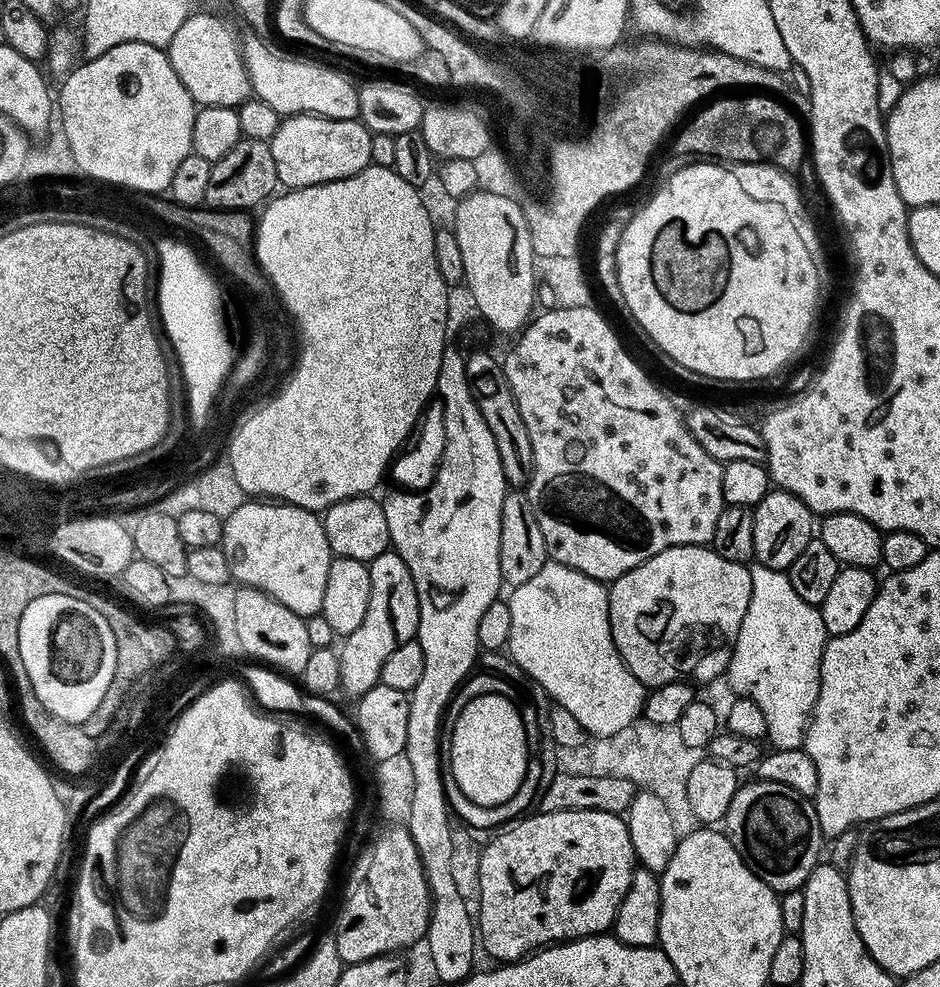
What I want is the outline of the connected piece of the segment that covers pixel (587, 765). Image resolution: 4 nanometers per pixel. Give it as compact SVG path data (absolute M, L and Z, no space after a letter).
M639 720L618 730L616 734L595 737L582 746L557 749L557 771L573 774L575 777L628 778L636 785L650 788L664 800L672 818L674 832L681 840L696 832L699 824L687 801L686 783L691 771L704 758L703 749L687 746L675 725L658 726Z

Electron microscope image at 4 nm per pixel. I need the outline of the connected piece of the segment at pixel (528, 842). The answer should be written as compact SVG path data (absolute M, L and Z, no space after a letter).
M602 810L537 811L536 816L532 815L525 815L497 831L480 853L478 944L496 962L523 960L550 944L607 933L616 923L622 898L626 898L638 867L623 815Z

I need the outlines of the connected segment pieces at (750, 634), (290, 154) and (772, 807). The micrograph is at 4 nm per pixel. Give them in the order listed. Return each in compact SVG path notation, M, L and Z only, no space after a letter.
M756 564L751 569L751 574L752 593L750 594L750 606L746 606L746 618L742 618L742 626L738 630L738 638L728 658L726 681L728 680L729 686L736 691L735 695L737 697L754 701L762 710L762 714L766 714L766 726L768 727L766 740L767 743L772 743L771 747L773 749L798 748L804 743L804 733L808 730L808 722L812 718L812 708L816 704L818 690L820 689L820 663L822 662L822 654L824 653L824 645L826 643L822 614L817 605L810 602L802 602L802 597L794 590L794 586L790 586L790 578L787 571L770 570L766 566Z
M307 114L281 119L270 141L277 181L285 189L295 190L350 178L372 164L372 135L359 119L335 120Z
M752 778L749 784L741 783L734 794L734 802L730 802L730 810L726 810L722 821L722 831L727 836L729 842L738 850L738 854L752 868L766 886L770 886L777 894L792 892L803 889L808 875L821 863L820 827L818 826L818 814L816 805L811 799L798 790L790 790L790 786L782 786L782 782L770 782Z

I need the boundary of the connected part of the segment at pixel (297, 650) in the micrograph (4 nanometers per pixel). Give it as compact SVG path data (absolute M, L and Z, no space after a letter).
M243 586L236 588L234 609L235 625L245 657L253 656L256 659L253 661L284 674L299 674L303 670L313 649L305 617L294 614L294 610L282 606L282 602L262 590Z

